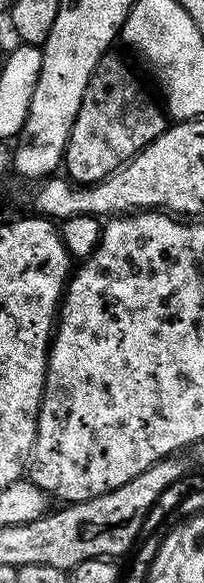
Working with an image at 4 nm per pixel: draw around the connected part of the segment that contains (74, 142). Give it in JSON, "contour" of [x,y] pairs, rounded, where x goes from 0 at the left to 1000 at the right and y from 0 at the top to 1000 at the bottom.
{"contour":[[[520,94],[490,103],[422,149],[314,261],[309,295],[377,317],[466,317],[505,310],[696,261],[814,220],[809,189],[770,175],[765,182],[725,173],[642,115],[598,99],[549,96]]]}

